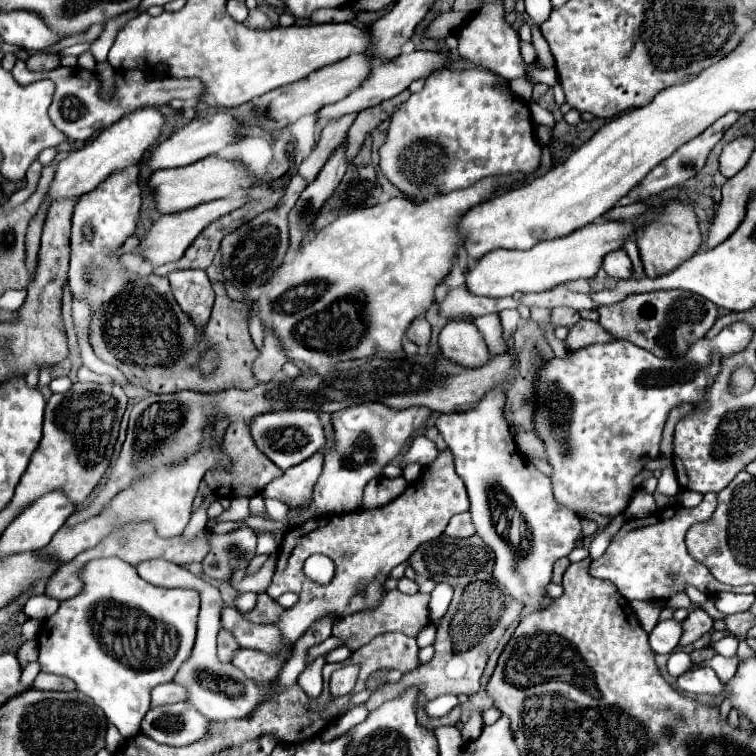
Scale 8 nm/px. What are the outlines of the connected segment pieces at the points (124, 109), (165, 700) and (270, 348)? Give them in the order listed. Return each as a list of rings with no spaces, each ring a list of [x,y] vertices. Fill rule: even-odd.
[[[17,62],[11,70],[13,78],[21,84],[21,86],[27,86],[31,82],[37,82],[37,80],[43,80],[43,78],[51,78],[57,86],[55,90],[55,96],[53,96],[53,106],[49,108],[49,116],[51,116],[51,122],[61,130],[65,132],[71,140],[87,140],[91,138],[91,134],[101,128],[101,126],[111,126],[115,124],[123,114],[135,110],[135,108],[141,108],[141,106],[163,106],[167,104],[169,100],[173,98],[181,98],[181,100],[187,100],[187,102],[193,102],[201,96],[203,92],[203,86],[199,80],[177,80],[177,78],[169,78],[169,76],[153,76],[151,78],[141,72],[141,70],[129,70],[127,72],[127,81],[125,81],[125,73],[117,72],[115,77],[115,88],[112,96],[109,99],[99,98],[99,80],[93,72],[89,70],[83,70],[79,66],[75,68],[55,68],[55,70],[49,70],[49,72],[29,72],[25,68],[25,62]]]
[[[167,682],[167,684],[161,684],[157,686],[153,692],[151,692],[151,708],[157,708],[157,706],[163,706],[163,704],[169,704],[169,702],[181,702],[187,698],[187,692],[185,688],[173,684],[173,682]]]
[[[271,332],[265,334],[265,344],[259,352],[261,354],[253,364],[253,374],[259,382],[269,382],[281,370],[281,366],[287,362],[287,356]]]

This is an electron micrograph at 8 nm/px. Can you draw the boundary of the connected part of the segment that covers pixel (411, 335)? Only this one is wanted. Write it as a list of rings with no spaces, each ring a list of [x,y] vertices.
[[[421,316],[415,318],[411,322],[411,326],[407,328],[407,338],[411,342],[415,342],[415,344],[427,344],[429,338],[431,338],[431,326],[429,326],[429,322],[425,318],[421,318]]]

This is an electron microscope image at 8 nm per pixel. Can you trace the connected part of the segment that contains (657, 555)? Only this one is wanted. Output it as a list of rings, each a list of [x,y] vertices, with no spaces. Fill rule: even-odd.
[[[705,494],[703,502],[697,508],[683,508],[683,506],[669,506],[659,512],[657,522],[655,516],[647,516],[641,520],[627,520],[623,528],[613,536],[607,552],[593,560],[589,566],[589,574],[595,578],[611,580],[623,598],[627,600],[669,600],[677,592],[685,592],[687,586],[701,590],[703,594],[717,594],[725,590],[745,588],[751,592],[751,584],[747,586],[725,586],[709,572],[708,568],[695,561],[685,548],[685,532],[699,522],[711,520],[717,506],[715,494]]]

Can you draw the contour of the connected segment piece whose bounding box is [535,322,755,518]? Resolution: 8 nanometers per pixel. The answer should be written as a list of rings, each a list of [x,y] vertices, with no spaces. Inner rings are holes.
[[[733,322],[725,326],[713,340],[697,340],[683,358],[657,358],[627,340],[613,340],[573,350],[565,360],[553,358],[545,364],[539,376],[539,408],[535,416],[535,432],[545,442],[549,464],[553,466],[553,494],[555,500],[575,514],[597,512],[601,516],[621,514],[633,498],[633,478],[643,466],[659,456],[659,440],[663,424],[671,408],[681,402],[697,404],[703,400],[707,386],[719,372],[721,358],[747,348],[753,336],[747,322]]]

